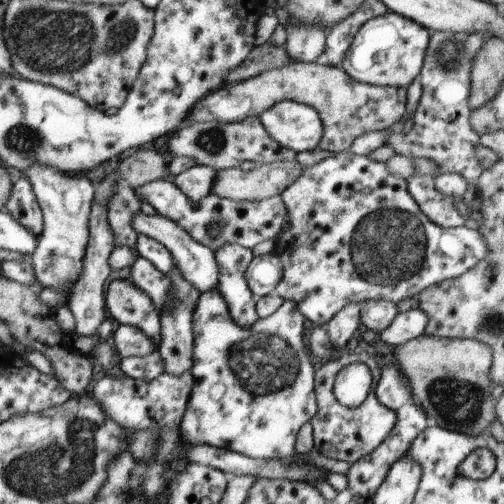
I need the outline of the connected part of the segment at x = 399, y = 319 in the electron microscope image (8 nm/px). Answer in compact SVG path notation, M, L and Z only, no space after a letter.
M417 308L398 312L393 322L380 332L380 339L385 344L399 346L399 344L423 335L425 326L427 326L427 316L423 310Z

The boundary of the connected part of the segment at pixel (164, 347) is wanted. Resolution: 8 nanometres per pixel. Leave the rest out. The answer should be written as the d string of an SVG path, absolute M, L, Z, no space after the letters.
M175 266L173 272L167 272L167 276L173 280L173 290L171 290L171 302L167 304L165 310L161 310L161 326L163 326L163 340L160 344L160 353L162 354L166 372L173 376L181 376L187 371L191 371L195 361L193 354L195 352L195 327L194 312L197 308L200 292L181 274L181 270Z

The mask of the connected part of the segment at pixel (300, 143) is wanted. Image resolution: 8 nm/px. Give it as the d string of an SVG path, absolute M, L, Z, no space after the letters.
M283 101L263 112L260 117L275 140L296 152L315 150L323 140L322 117L311 105Z

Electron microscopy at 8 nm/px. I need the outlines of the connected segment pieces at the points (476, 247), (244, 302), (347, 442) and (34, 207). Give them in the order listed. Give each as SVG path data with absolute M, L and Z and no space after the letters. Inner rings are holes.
M350 150L342 153L337 153L335 156L323 159L318 163L306 166L303 170L303 176L299 176L299 180L295 180L295 184L291 184L282 194L283 202L287 207L289 229L283 230L275 239L275 253L283 262L283 280L279 283L275 290L275 294L281 296L285 300L297 302L303 316L307 320L311 320L314 326L326 327L331 319L338 312L349 304L361 304L367 301L376 301L385 299L392 303L399 303L399 300L407 298L416 298L419 292L422 292L427 287L433 284L443 283L443 280L457 278L463 272L469 271L475 264L479 263L487 256L489 248L487 248L486 240L479 234L477 229L467 228L465 225L460 227L441 228L434 221L431 221L418 207L418 203L414 200L406 188L406 180L398 175L392 175L385 168L382 162L373 162L366 155L354 155Z
M225 244L213 250L219 264L219 289L237 324L251 328L259 322L258 301L247 280L247 270L256 258L252 248L241 244Z
M363 346L354 351L345 352L338 359L321 364L319 372L315 376L319 412L310 420L314 428L314 452L325 454L333 460L353 464L357 463L363 456L369 455L374 448L382 443L382 440L387 438L397 422L397 414L378 400L376 391L379 379L380 368L373 359L371 351ZM355 363L363 363L369 369L371 388L359 406L347 408L346 405L337 400L334 384L338 378L338 372Z
M17 175L14 179L14 190L3 211L9 212L13 218L17 218L19 224L23 224L39 239L44 231L44 212L35 194L34 186L27 176Z

